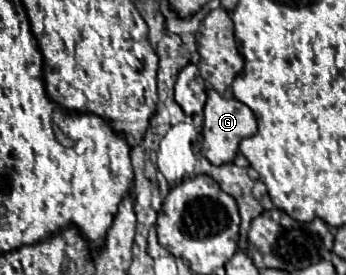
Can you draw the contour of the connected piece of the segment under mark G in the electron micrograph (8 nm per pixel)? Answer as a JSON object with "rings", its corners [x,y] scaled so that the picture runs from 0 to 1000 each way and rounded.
{"rings":[[[601,324],[601,367],[590,382],[590,513],[584,513],[584,564],[613,593],[613,600],[653,600],[671,593],[682,556],[688,556],[688,527],[705,498],[728,498],[740,491],[746,462],[740,462],[740,425],[734,411],[694,367],[682,360],[647,360],[642,345],[630,345],[618,324]]]}

